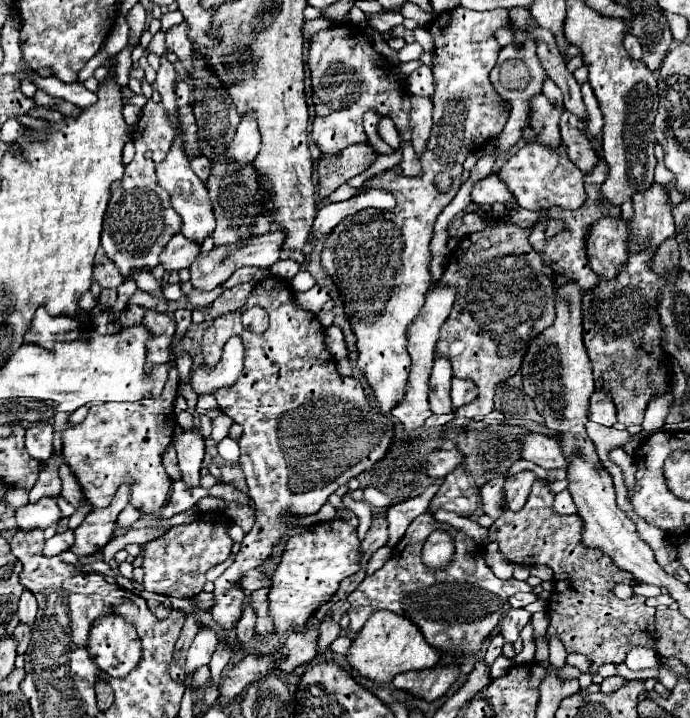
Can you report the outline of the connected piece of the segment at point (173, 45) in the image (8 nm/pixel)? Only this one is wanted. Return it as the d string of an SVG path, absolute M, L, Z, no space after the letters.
M186 23L174 25L166 31L166 47L182 61L182 65L186 65L186 57L190 57L190 53L192 53L190 41L186 37Z

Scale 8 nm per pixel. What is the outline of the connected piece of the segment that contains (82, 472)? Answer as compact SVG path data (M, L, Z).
M170 369L166 387L158 399L140 403L102 403L90 407L80 425L70 425L62 433L64 459L82 485L84 497L94 507L106 507L120 483L132 485L130 503L142 513L158 511L170 493L170 477L162 467L162 453L172 443L176 427L174 399L178 387L178 371Z

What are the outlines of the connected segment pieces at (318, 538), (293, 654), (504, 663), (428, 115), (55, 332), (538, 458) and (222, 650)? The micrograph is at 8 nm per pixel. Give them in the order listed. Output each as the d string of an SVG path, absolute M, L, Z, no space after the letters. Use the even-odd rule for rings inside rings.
M342 519L316 523L316 525L312 525L312 529L306 529L288 539L286 551L282 553L282 563L272 573L272 589L268 593L268 615L274 621L276 635L294 631L296 627L304 625L324 603L328 603L332 599L332 595L338 591L340 581L358 571L358 543L360 541L356 535L356 527L348 525Z
M316 623L316 625L306 627L304 631L290 633L290 637L286 639L286 643L280 651L284 655L284 659L278 665L282 671L292 671L294 667L314 659L316 647L318 647L318 627L320 625Z
M500 655L500 657L494 661L494 665L490 667L490 677L492 677L492 679L502 677L502 675L508 673L510 667L514 667L514 661L510 661L510 659L506 659L504 655Z
M412 95L410 97L410 133L412 133L412 145L416 149L416 155L426 147L430 129L432 129L432 101L426 97Z
M38 309L34 315L34 321L26 333L26 343L36 343L46 349L52 349L54 341L74 341L78 339L80 331L76 321L70 321L70 317L50 317L46 309Z
M532 431L532 441L520 441L520 449L524 459L534 461L544 469L552 469L552 467L566 469L566 459L562 457L558 439L552 435L542 435Z
M220 643L220 645L216 647L216 651L214 651L210 663L208 663L208 667L210 667L210 671L212 671L212 681L218 681L222 669L226 667L226 663L228 663L230 657L232 657L230 647L226 647L226 643Z

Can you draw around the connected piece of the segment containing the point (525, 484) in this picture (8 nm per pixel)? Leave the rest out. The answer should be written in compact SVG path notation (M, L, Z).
M520 471L514 477L508 477L504 483L506 491L506 505L512 511L520 511L530 495L530 487L538 477L532 471Z

